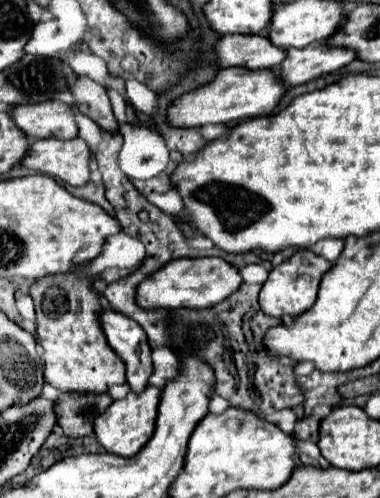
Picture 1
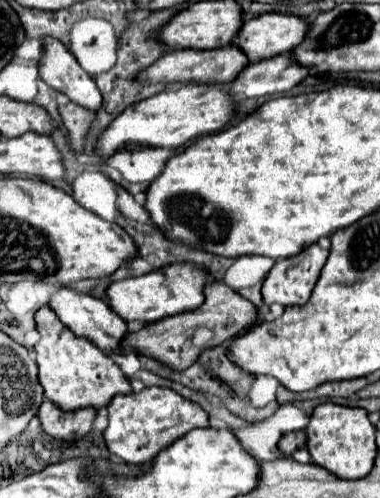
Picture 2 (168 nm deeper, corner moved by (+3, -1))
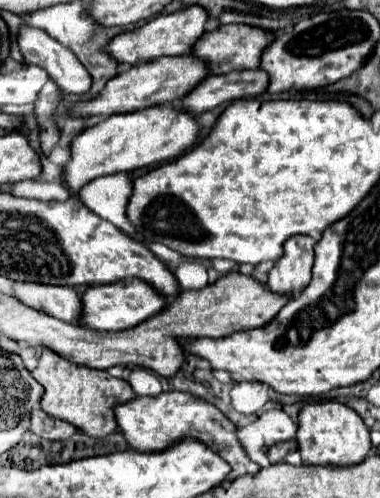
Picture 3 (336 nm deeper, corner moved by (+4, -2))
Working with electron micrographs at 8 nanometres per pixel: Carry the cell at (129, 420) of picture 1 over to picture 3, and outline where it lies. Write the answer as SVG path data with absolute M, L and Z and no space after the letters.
M162 392L158 396L134 398L126 404L116 406L116 422L124 432L128 444L138 452L164 452L182 438L194 438L202 442L230 464L232 472L228 474L226 482L232 482L244 474L256 474L260 470L260 466L244 454L244 448L236 438L236 426L216 406L204 402L202 398L196 398L194 394Z

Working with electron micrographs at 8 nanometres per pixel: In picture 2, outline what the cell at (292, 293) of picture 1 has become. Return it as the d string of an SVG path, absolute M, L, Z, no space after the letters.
M317 243L315 245L309 245L307 249L303 249L299 255L293 255L293 257L287 257L287 259L281 259L273 265L273 269L269 271L265 283L263 283L263 289L261 289L261 295L263 295L263 301L267 305L271 303L279 303L283 307L291 307L291 305L305 305L311 297L311 291L319 279L319 273L327 261L327 255L329 251L321 249Z

